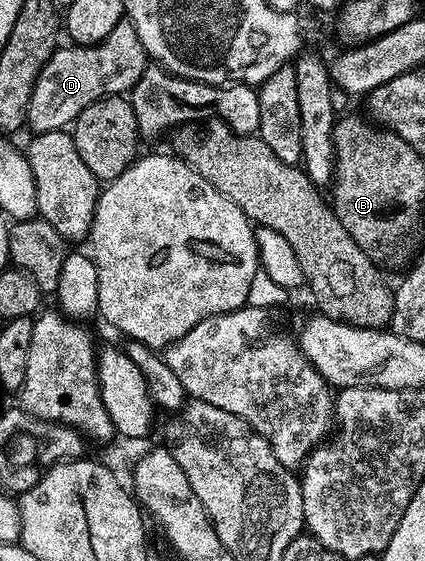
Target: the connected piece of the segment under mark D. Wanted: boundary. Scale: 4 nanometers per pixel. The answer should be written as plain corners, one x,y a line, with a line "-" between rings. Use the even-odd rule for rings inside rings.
124,18
109,30
109,34
98,44
86,46
70,46
71,48
56,47
55,53
49,58
49,62
41,70
37,78
37,86
33,86
33,98
29,98
29,110
27,111
28,129
32,133
58,132
74,125
75,119
93,102
104,100
106,96
122,96
130,93
135,83
141,78
141,74
149,66
147,51
141,46
141,38
137,38
137,30
131,25
130,20

